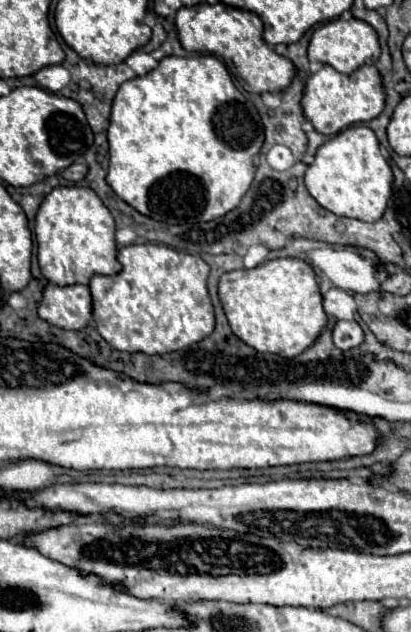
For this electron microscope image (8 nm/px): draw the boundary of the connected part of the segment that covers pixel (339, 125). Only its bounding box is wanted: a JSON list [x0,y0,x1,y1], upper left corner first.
[300,66,384,136]

